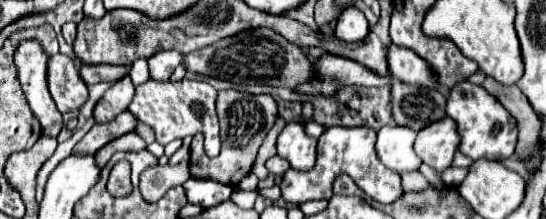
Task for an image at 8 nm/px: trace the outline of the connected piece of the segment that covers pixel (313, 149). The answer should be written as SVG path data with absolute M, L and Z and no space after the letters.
M287 123L277 139L277 155L285 157L295 171L311 171L317 157L317 139L309 137L301 123Z

